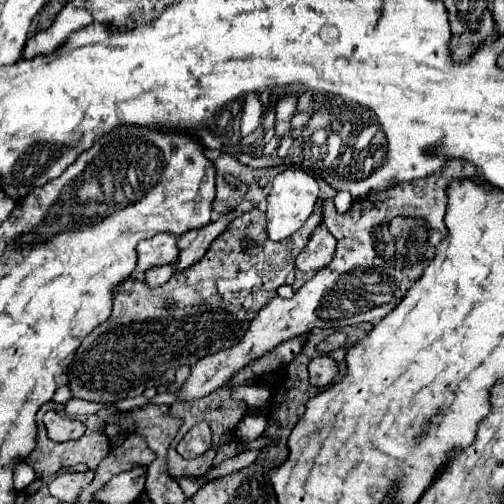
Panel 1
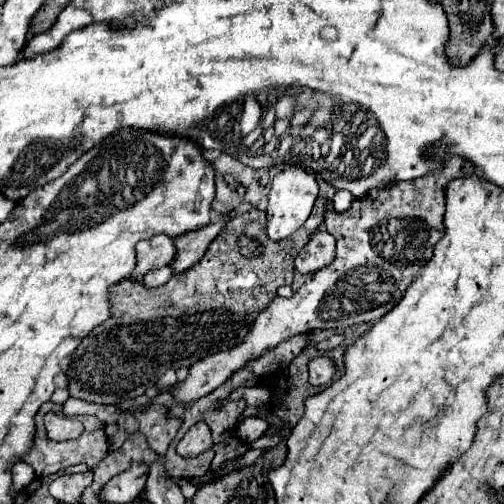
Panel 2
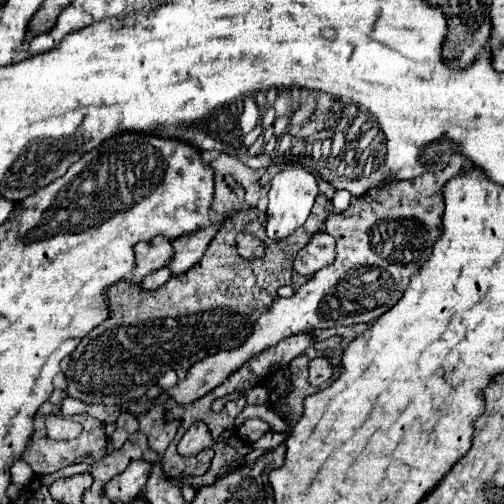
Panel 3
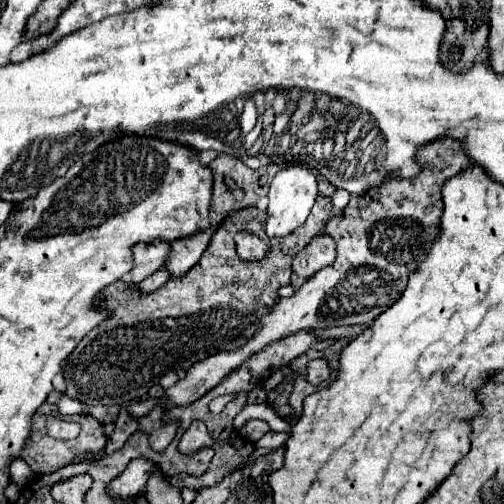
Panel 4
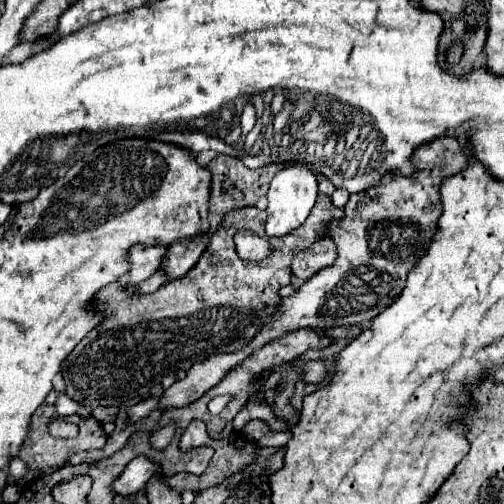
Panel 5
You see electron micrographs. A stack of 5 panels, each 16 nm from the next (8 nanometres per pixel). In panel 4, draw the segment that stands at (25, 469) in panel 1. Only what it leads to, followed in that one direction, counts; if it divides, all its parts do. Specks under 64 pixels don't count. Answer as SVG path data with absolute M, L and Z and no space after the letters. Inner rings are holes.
M14 458L14 460L12 460L10 474L12 474L12 478L14 478L14 484L16 484L16 486L26 484L28 474L30 474L30 470L28 470L26 466L28 466L28 464L24 464L24 460L20 460L20 458Z

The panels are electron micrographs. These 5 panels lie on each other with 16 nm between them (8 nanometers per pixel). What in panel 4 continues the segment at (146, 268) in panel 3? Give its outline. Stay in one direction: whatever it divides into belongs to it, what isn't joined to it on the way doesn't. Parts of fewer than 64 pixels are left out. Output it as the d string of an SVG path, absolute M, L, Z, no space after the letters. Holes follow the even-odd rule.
M136 244L132 248L132 270L128 276L128 284L140 284L144 278L160 270L160 264L164 264L164 256L168 256L168 244Z

